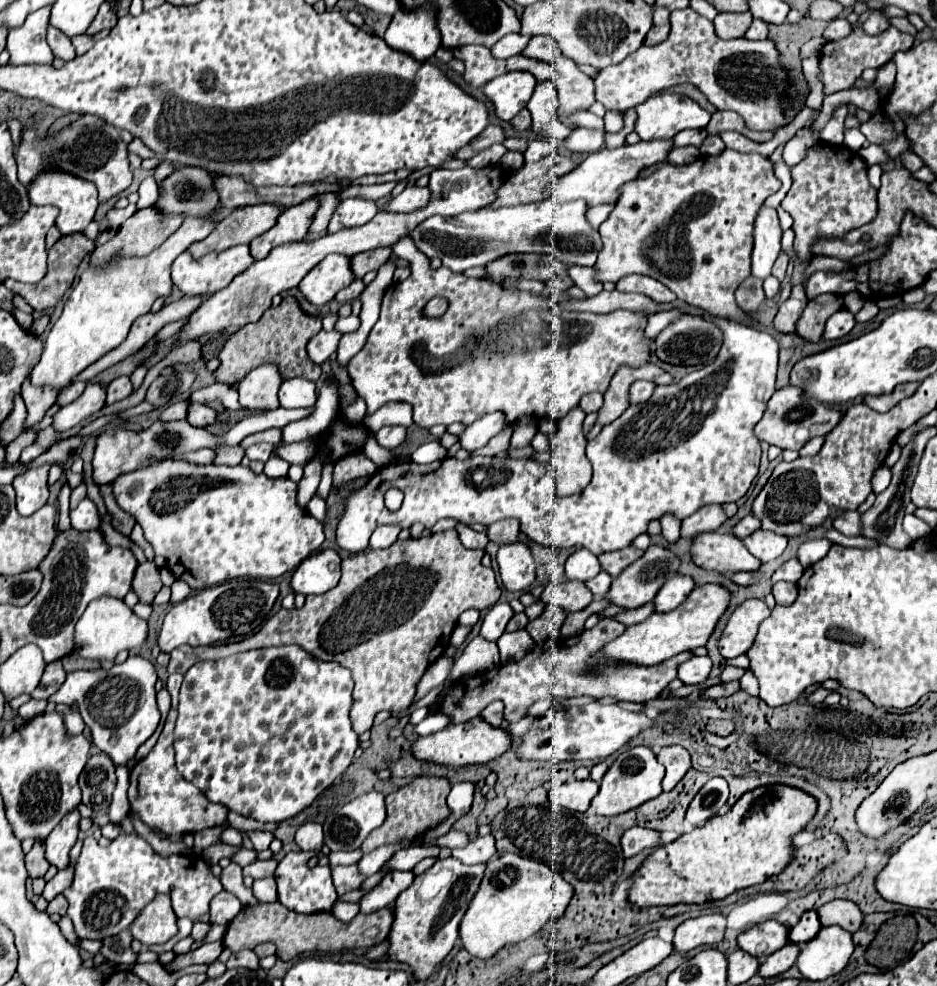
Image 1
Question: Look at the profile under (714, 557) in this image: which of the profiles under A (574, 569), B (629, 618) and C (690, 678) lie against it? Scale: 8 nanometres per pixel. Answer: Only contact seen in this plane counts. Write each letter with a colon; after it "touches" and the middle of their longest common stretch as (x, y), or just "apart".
A: apart
B: apart
C: apart

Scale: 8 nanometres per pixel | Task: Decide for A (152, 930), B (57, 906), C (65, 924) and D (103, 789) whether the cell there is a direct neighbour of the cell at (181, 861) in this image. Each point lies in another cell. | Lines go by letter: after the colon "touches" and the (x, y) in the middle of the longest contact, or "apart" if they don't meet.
A: touches (150, 902)
B: touches (67, 902)
C: touches (73, 926)
D: apart

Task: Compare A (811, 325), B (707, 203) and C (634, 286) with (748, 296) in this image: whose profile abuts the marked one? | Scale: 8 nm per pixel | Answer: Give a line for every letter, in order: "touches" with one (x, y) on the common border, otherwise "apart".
A: apart
B: touches (735, 299)
C: apart

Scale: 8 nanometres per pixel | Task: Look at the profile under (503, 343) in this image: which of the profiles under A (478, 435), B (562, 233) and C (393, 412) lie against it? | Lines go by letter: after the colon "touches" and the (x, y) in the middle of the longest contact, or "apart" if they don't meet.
A: touches (488, 414)
B: touches (419, 248)
C: touches (396, 401)

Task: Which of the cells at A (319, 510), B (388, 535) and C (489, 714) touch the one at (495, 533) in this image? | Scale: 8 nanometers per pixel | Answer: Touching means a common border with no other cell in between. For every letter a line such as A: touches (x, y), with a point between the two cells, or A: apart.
A: apart
B: apart
C: apart

